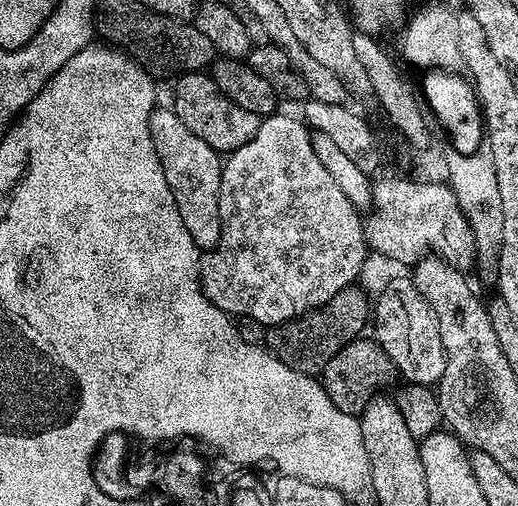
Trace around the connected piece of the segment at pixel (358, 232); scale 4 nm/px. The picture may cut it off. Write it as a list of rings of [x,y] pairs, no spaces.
[[[277,113],[261,118],[258,133],[246,141],[246,145],[239,147],[237,151],[231,152],[223,160],[220,169],[220,192],[218,193],[218,213],[222,221],[222,233],[216,246],[205,250],[200,256],[200,283],[204,286],[206,297],[214,301],[214,305],[223,307],[225,311],[236,317],[247,317],[257,319],[265,325],[285,323],[295,319],[298,315],[305,315],[315,307],[323,307],[334,293],[353,286],[357,282],[360,270],[364,267],[364,258],[370,255],[368,242],[364,240],[364,223],[361,212],[338,189],[334,177],[330,177],[329,171],[323,167],[322,161],[318,161],[318,153],[314,153],[312,144],[312,131],[299,118],[292,115]]]

